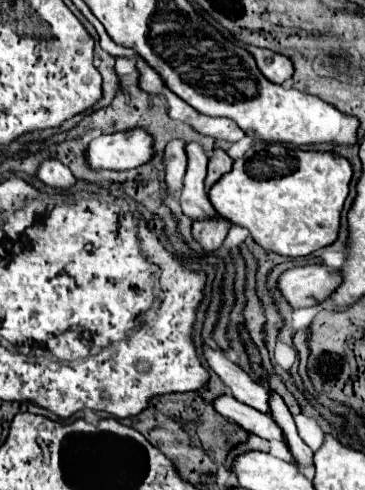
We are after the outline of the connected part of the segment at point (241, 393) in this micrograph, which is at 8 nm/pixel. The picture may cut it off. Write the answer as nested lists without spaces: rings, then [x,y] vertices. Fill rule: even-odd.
[[[202,344],[202,354],[208,366],[220,376],[220,380],[232,392],[234,398],[260,412],[268,412],[268,390],[256,380],[252,380],[240,366],[236,366],[226,356],[226,350],[210,348],[208,344]]]

